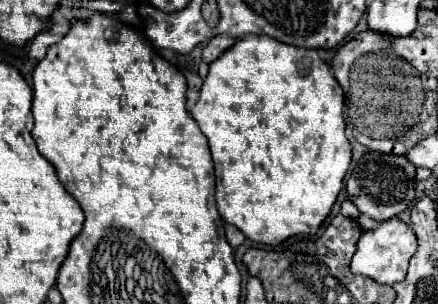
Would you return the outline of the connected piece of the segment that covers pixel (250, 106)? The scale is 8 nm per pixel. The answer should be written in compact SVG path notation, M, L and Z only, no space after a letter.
M249 35L249 37L239 39L219 59L215 59L209 65L209 73L207 73L203 87L201 87L201 97L195 103L195 107L191 109L191 115L197 121L201 133L209 141L209 149L213 155L213 165L215 165L215 181L217 181L215 201L217 201L217 207L219 207L223 221L241 229L245 233L245 237L249 237L251 241L265 243L265 245L277 245L291 235L315 235L319 225L331 213L333 203L337 201L337 195L343 187L343 177L345 177L345 173L349 169L349 161L351 161L351 145L349 145L349 139L345 137L344 107L343 89L339 87L337 79L333 77L331 67L319 57L319 53L315 49L291 47L291 45L285 45L285 43L271 39L271 37Z

